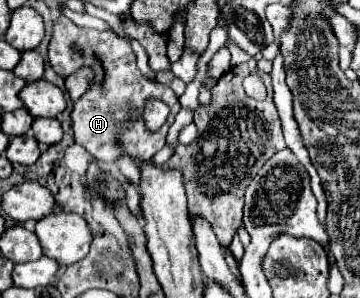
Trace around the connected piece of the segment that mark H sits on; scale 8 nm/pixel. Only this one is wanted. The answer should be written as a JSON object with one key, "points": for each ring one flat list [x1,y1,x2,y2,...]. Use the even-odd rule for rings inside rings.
{"points":[[59,16,53,22,53,36,49,42,49,64,51,68,67,78,73,72,77,72,83,66,89,66,93,70,93,82,89,90,75,102,71,118,73,118,73,130,75,130,75,142,81,144,97,162,111,164,121,156,121,148,135,160,143,162,149,160,155,152,159,152,165,146,165,136,176,114,181,109,179,99,173,94,171,88,165,84,153,82,145,78,135,62,135,54,121,36,117,36,113,30,89,30,73,26,73,22,65,16],[147,100,161,100,165,102,171,112,165,126,151,132,145,128,143,108]]}

